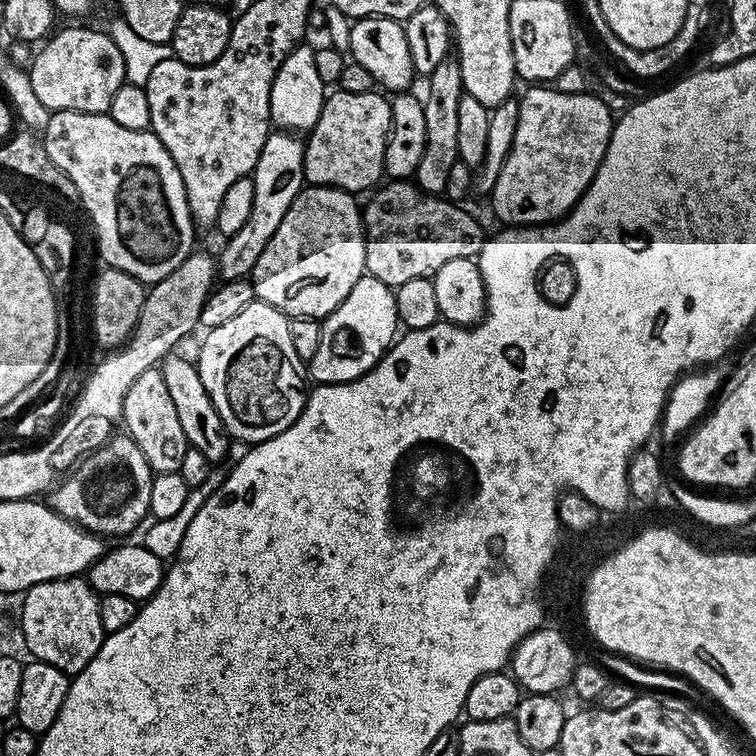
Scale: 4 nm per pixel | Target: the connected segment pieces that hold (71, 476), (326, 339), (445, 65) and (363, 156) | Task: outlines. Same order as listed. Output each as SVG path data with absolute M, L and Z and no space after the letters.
M127 434L119 435L105 439L100 448L89 452L50 492L54 511L101 538L124 536L149 515L153 470L133 440Z
M367 274L360 276L343 302L321 321L322 339L317 353L306 362L309 379L316 384L348 384L364 376L392 346L399 328L395 291L378 278Z
M449 54L434 66L434 70L426 77L428 96L423 97L426 114L426 150L422 150L422 162L418 162L418 170L414 177L416 187L429 194L440 194L450 176L450 166L459 161L458 154L458 102L466 95L462 82L460 62L455 55Z
M376 90L366 94L333 92L333 96L331 93L325 99L318 122L306 136L305 181L322 188L341 188L343 192L353 194L367 193L373 186L379 185L380 176L385 175L384 151L392 125L392 105L387 95Z

